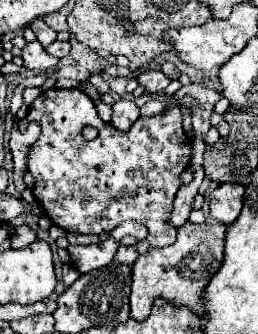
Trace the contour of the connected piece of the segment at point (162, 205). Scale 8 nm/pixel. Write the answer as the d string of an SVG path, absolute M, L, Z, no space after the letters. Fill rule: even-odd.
M49 89L43 91L31 105L23 119L19 119L19 131L27 129L29 121L41 123L39 139L29 147L27 171L35 177L33 195L45 215L61 229L81 235L109 233L123 221L137 221L147 227L147 243L151 247L167 247L177 237L177 227L171 225L171 209L175 193L181 185L179 175L187 169L191 159L191 141L181 125L181 107L173 105L169 111L155 117L139 117L127 133L117 131L111 123L105 123L97 115L95 103L83 89ZM81 127L97 127L99 135L93 141L81 137Z

